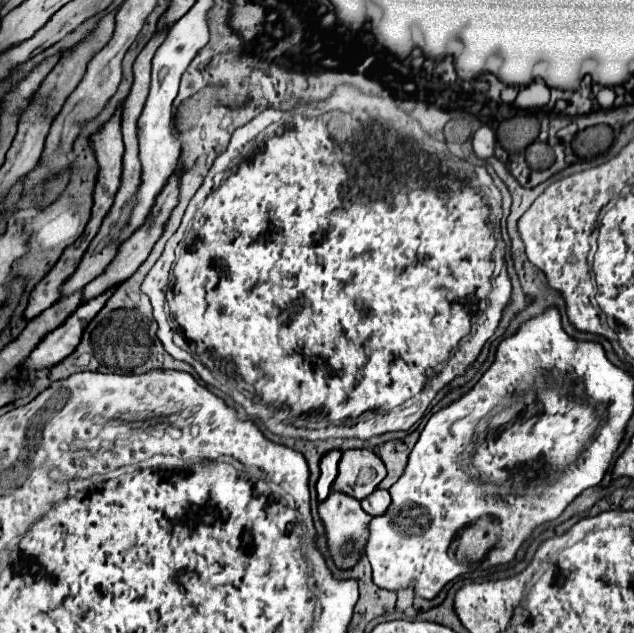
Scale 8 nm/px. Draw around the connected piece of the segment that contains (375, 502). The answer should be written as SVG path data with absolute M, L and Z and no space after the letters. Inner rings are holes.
M376 488L376 492L366 496L360 504L370 516L378 516L382 510L386 510L390 506L390 494L388 494L388 490Z

